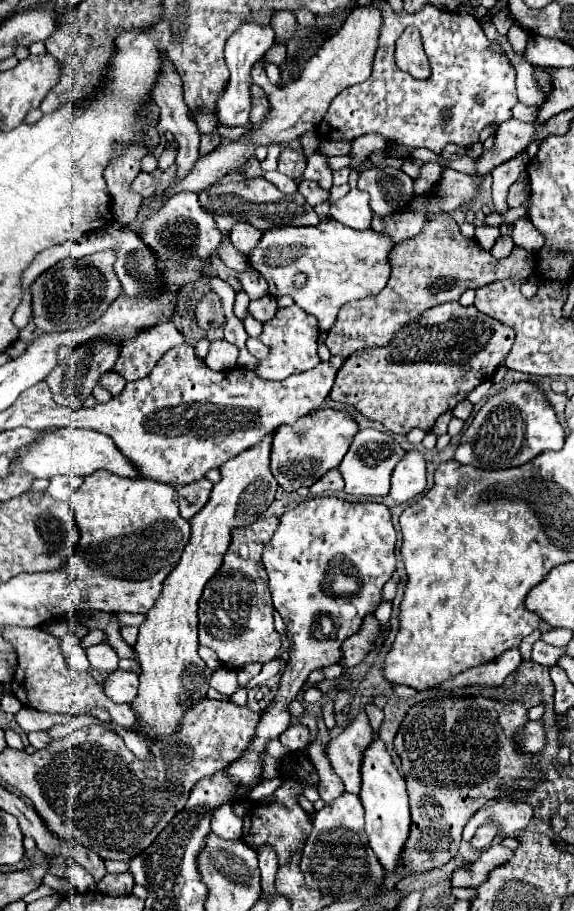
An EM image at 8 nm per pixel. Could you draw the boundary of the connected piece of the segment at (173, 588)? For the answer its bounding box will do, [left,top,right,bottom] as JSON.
[130,436,278,742]

